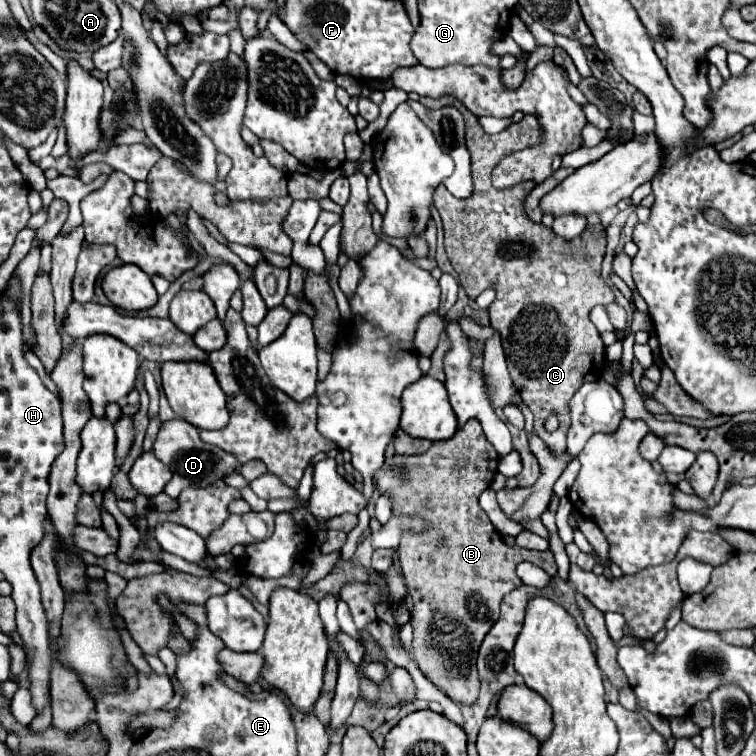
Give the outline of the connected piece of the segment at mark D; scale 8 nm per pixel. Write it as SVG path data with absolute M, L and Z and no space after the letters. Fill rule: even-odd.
M170 419L160 425L160 431L154 439L154 455L172 471L172 479L164 489L164 493L170 497L178 497L186 487L208 487L210 483L222 479L226 473L234 471L238 465L238 461L224 453L220 447L204 443L198 435L198 429L188 425L184 419Z

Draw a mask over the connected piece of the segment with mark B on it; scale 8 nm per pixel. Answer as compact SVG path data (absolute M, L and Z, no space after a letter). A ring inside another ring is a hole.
M476 419L466 421L452 439L436 441L432 447L422 455L394 455L386 459L386 463L372 475L372 481L378 493L388 495L392 499L392 515L422 515L430 521L428 529L422 535L404 535L398 545L400 567L406 579L406 587L412 597L412 611L410 623L414 629L412 651L414 661L418 663L420 671L452 701L462 705L472 705L478 701L480 681L476 673L476 653L484 641L484 635L500 617L500 601L506 593L520 587L522 581L516 575L516 565L522 561L530 561L542 567L550 577L558 573L556 561L552 551L530 551L518 545L508 547L502 535L494 529L488 515L480 509L478 497L484 489L490 487L496 469L498 469L498 453L484 437L482 425Z

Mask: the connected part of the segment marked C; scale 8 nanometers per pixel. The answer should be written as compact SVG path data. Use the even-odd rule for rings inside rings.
M466 111L464 123L466 123L466 147L472 157L472 179L474 179L474 193L468 199L456 199L452 197L446 187L436 187L434 193L434 205L442 217L444 223L444 245L448 259L454 267L454 271L460 275L460 285L466 289L468 295L478 295L486 287L496 287L496 299L488 307L490 325L500 331L504 353L508 359L508 371L512 375L514 385L520 389L520 395L528 409L534 413L534 429L536 435L554 451L562 453L566 449L566 431L568 431L568 401L572 395L584 385L584 381L596 381L606 371L606 347L600 339L598 329L590 321L590 311L600 303L606 305L610 323L616 331L622 331L627 326L628 317L624 308L614 301L614 293L602 279L602 261L606 255L606 229L600 223L598 213L588 215L588 223L584 233L576 237L576 241L560 241L556 233L552 233L550 227L542 223L534 223L524 209L526 195L536 187L534 181L522 181L510 189L498 191L490 183L490 175L494 165L518 151L526 149L530 145L536 145L542 139L540 123L536 117L526 115L520 123L510 125L498 135L486 135L478 123L478 119ZM550 415L556 415L560 421L560 429L556 433L548 433L544 429L544 423Z

